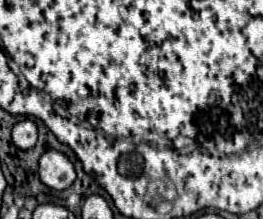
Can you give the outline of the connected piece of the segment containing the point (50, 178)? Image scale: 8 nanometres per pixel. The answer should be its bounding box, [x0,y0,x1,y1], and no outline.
[38,150,76,192]

